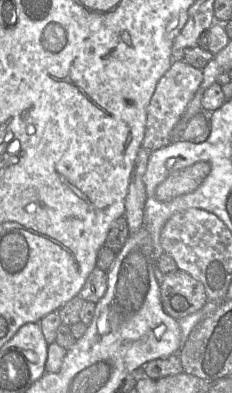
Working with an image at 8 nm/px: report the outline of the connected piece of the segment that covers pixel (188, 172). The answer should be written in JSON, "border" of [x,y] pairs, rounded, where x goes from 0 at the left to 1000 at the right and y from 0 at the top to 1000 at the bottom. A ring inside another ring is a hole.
{"border":[[[858,410],[841,417],[741,438],[668,483],[685,511],[733,511],[767,499],[841,486],[905,438],[905,417]]]}

